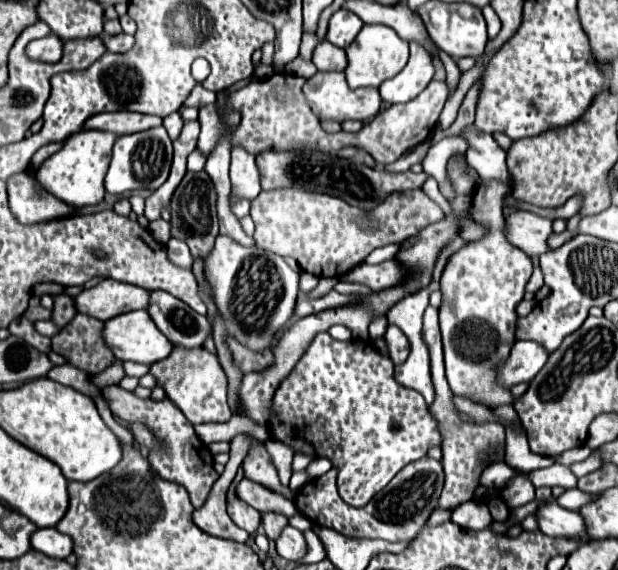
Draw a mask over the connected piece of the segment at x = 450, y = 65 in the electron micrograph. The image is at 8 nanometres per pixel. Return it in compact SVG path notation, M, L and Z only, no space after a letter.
M434 46L434 48L436 48L434 52L438 52L438 58L442 60L442 64L444 64L444 68L446 68L446 74L448 74L446 82L448 82L450 86L458 86L458 80L460 80L460 70L458 70L456 62L454 62L450 56L446 56L442 50L438 50L438 46Z

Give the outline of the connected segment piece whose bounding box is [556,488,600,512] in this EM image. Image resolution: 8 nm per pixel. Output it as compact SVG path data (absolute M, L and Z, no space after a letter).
M570 488L570 490L566 490L556 502L558 502L562 508L566 508L566 510L578 512L582 506L598 500L598 496L600 496L600 494L588 494L588 492L582 492L582 490L578 490L578 488Z

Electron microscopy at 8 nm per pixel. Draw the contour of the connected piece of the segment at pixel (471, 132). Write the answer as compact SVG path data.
M468 126L460 134L468 142L466 160L478 172L480 178L496 178L510 182L506 168L506 152L498 146L492 134L480 132L474 126Z

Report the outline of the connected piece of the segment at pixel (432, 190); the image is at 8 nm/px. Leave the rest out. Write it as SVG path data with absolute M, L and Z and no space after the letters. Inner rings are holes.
M428 176L428 180L424 182L424 186L422 186L422 188L424 188L424 192L426 192L434 202L438 202L438 206L442 208L446 216L451 214L452 209L450 208L450 205L448 205L449 202L442 194L440 194L440 190L438 190L438 182L436 182L432 176Z

